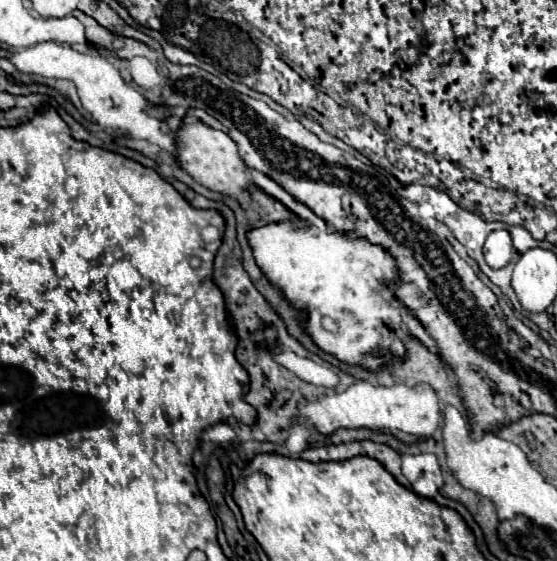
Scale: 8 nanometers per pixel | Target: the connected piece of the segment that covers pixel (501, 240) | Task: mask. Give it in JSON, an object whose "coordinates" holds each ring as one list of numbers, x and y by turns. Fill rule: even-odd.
{"coordinates":[[495,230,487,236,485,246,483,246,485,262,491,268,503,268,509,264,511,254,513,254,513,242,511,234,507,230]]}

